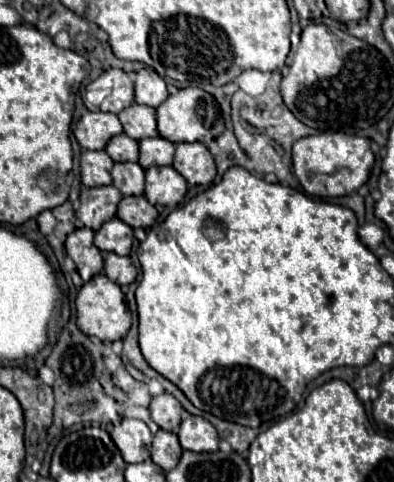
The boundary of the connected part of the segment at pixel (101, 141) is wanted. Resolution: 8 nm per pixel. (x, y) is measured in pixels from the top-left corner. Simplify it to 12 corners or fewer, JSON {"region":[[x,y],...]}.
{"region":[[87,111],[73,129],[83,149],[123,133],[117,115]]}

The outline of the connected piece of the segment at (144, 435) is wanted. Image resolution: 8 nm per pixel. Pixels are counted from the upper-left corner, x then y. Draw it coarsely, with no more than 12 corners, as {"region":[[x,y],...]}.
{"region":[[123,419],[111,437],[127,463],[149,459],[151,431]]}

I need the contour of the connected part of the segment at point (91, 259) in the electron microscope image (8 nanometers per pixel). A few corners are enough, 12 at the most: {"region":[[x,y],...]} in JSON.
{"region":[[77,229],[65,241],[83,281],[103,269],[93,233]]}

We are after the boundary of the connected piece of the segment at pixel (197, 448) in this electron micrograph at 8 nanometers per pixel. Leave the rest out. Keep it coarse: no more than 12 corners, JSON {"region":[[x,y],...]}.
{"region":[[189,415],[177,435],[195,453],[217,451],[219,437],[203,417]]}

